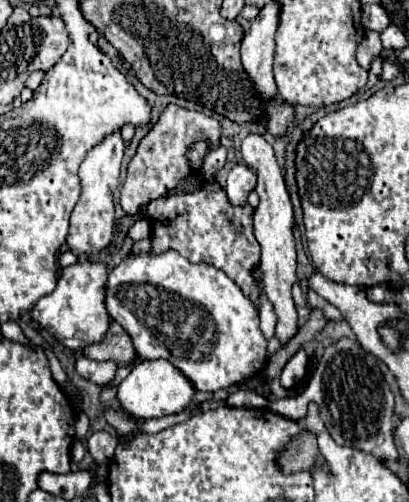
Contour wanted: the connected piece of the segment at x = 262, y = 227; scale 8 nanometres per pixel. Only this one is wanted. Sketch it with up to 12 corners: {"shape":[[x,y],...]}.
{"shape":[[249,133],[263,291],[285,345],[299,329],[293,207],[273,147]]}

